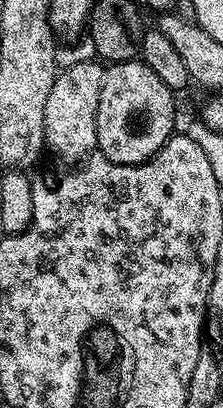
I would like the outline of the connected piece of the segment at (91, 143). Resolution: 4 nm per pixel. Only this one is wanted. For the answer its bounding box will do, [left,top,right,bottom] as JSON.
[44,61,104,161]

